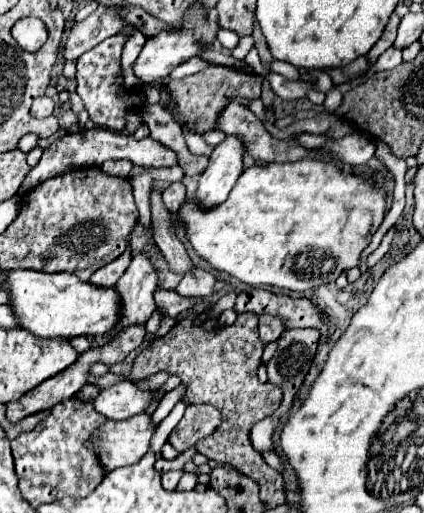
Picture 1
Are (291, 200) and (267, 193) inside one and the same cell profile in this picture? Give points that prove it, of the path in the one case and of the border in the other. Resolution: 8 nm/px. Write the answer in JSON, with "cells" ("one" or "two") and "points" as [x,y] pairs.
{"cells":"one","points":[[282,191]]}

